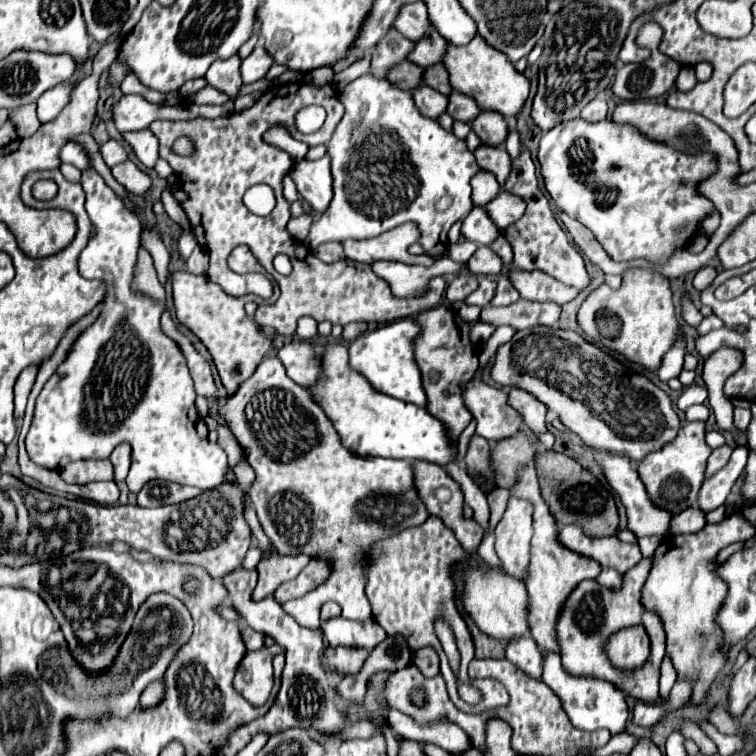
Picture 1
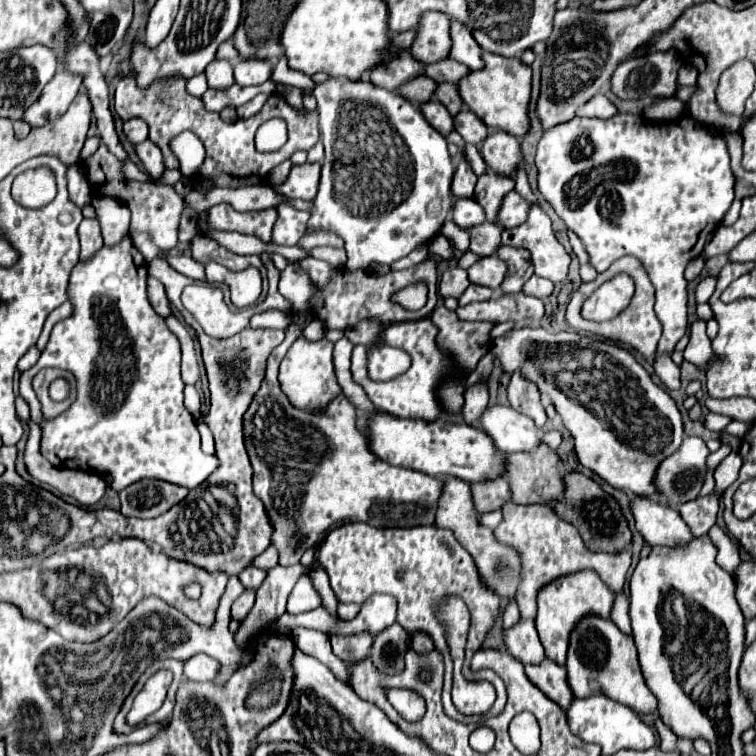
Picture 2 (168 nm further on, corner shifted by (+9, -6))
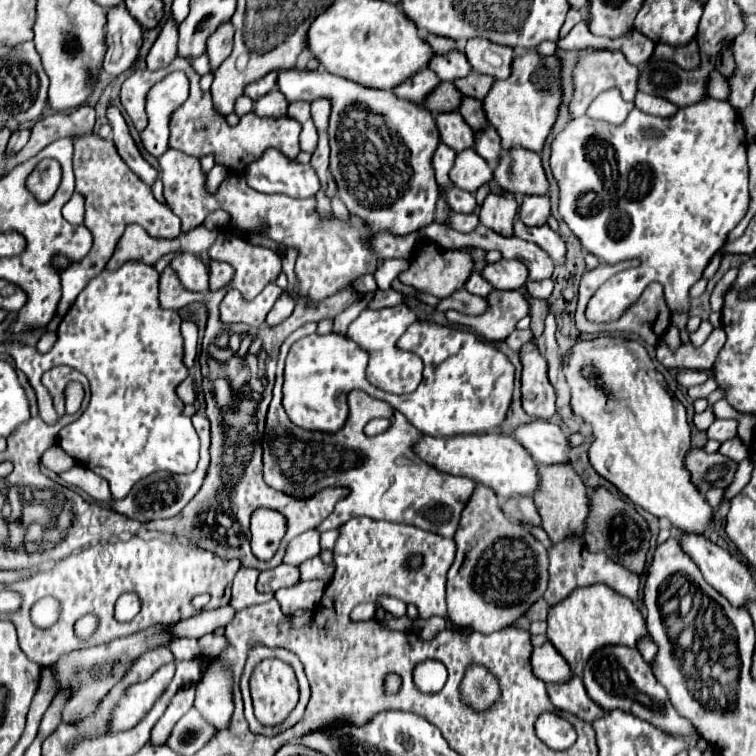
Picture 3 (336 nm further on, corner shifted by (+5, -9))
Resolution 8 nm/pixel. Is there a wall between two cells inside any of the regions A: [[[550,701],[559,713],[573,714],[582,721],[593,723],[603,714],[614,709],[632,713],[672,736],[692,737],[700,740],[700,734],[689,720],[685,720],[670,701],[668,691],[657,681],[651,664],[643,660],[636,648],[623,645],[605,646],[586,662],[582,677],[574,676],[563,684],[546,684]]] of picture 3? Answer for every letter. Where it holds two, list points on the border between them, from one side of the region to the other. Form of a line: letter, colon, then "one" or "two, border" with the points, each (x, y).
A: two, border (582, 677), (586, 693), (605, 712)

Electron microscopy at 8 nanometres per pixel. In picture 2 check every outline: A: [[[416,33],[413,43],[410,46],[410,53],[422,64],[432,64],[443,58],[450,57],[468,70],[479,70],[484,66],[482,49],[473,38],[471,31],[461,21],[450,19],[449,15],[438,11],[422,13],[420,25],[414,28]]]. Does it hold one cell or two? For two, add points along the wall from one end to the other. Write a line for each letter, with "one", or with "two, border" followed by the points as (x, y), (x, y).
A: two, border (450, 19), (449, 37), (451, 44), (448, 56)

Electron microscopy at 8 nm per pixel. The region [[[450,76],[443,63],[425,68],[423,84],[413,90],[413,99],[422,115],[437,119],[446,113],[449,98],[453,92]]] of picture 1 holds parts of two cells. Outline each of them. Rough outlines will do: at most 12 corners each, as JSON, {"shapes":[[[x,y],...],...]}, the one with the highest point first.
{"shapes":[[[443,63],[425,68],[423,83],[448,97],[453,92]],[[424,83],[413,90],[418,111],[433,119],[446,113],[449,98]]]}

